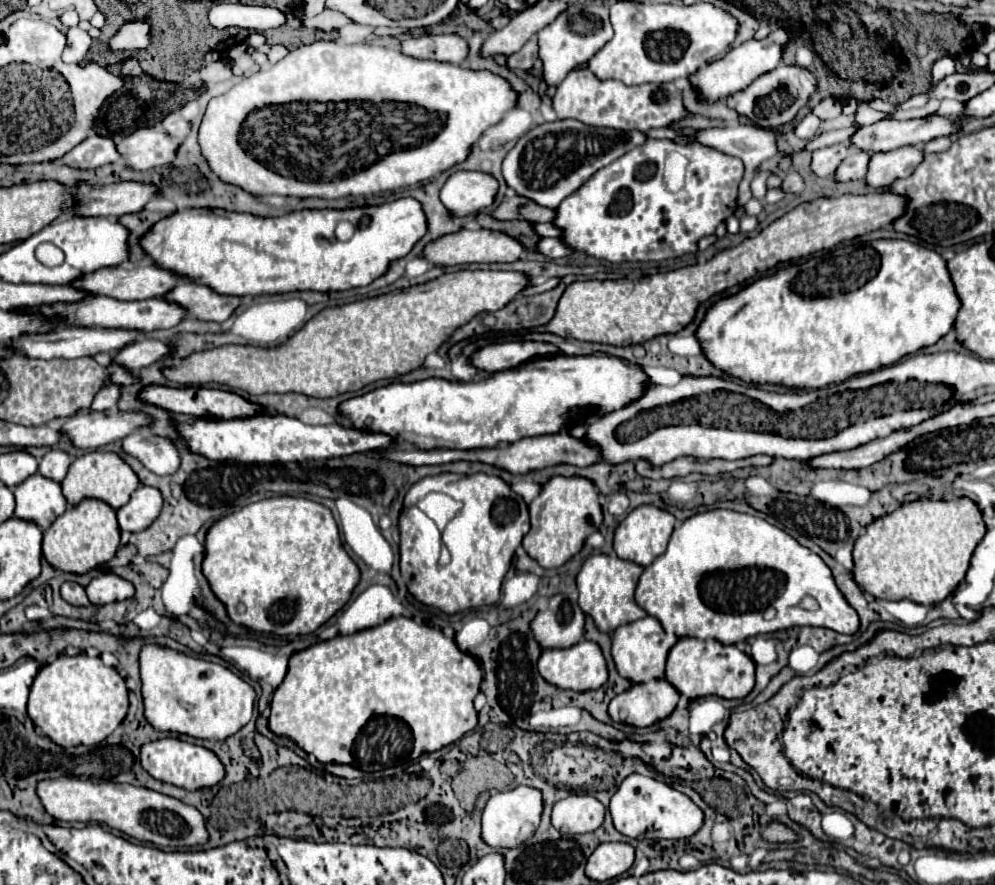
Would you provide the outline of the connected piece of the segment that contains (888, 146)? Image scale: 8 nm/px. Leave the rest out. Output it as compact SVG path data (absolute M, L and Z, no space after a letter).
M924 117L910 121L878 121L868 127L860 127L850 137L850 147L866 153L876 151L892 151L906 145L918 145L932 141L936 137L952 135L960 127L960 121L944 119L944 117Z

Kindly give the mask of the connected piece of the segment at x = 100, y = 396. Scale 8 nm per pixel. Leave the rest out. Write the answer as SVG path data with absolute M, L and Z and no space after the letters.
M110 383L110 385L102 387L102 389L96 393L96 397L94 397L92 405L90 405L90 411L106 411L106 409L116 407L118 397L120 397L120 387L114 385L114 383Z

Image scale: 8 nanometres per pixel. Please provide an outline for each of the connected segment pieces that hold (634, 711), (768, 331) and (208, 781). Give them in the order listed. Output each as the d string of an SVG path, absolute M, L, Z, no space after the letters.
M666 679L632 685L628 691L616 695L608 707L614 723L632 727L650 727L666 719L678 703L678 691Z
M876 239L876 241L866 241L866 243L852 241L852 243L840 243L828 251L814 253L812 257L808 257L800 263L788 263L788 265L780 267L774 275L760 277L754 283L742 287L736 295L718 299L712 307L708 307L708 311L704 313L704 319L700 321L694 335L700 341L702 355L716 369L720 369L744 383L752 383L752 385L772 383L772 385L784 385L788 389L820 389L820 387L826 387L832 383L842 383L844 379L850 379L860 373L888 367L888 365L900 361L902 357L916 353L922 347L934 345L940 337L944 337L954 327L958 309L960 309L960 299L956 297L952 279L946 269L946 261L934 249L902 239Z
M166 737L166 739L160 739L160 741L146 743L140 751L142 751L142 767L154 779L182 787L186 791L198 791L202 787L212 787L212 785L220 783L226 775L224 765L214 751L200 747L200 745L194 745L194 743L180 741L176 737Z

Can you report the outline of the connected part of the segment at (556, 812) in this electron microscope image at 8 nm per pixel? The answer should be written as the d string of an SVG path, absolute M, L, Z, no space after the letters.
M570 795L552 809L552 825L566 835L592 833L604 821L604 805L592 795Z

